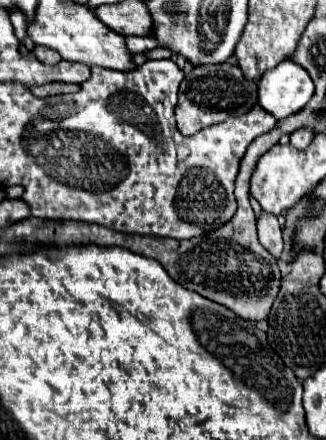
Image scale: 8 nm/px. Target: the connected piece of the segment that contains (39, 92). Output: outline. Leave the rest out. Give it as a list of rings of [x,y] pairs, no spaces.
[[[52,82],[52,84],[44,84],[44,86],[34,86],[32,94],[38,98],[46,98],[46,96],[56,96],[56,94],[68,94],[68,92],[78,92],[80,86],[78,84],[62,84],[62,82]]]

